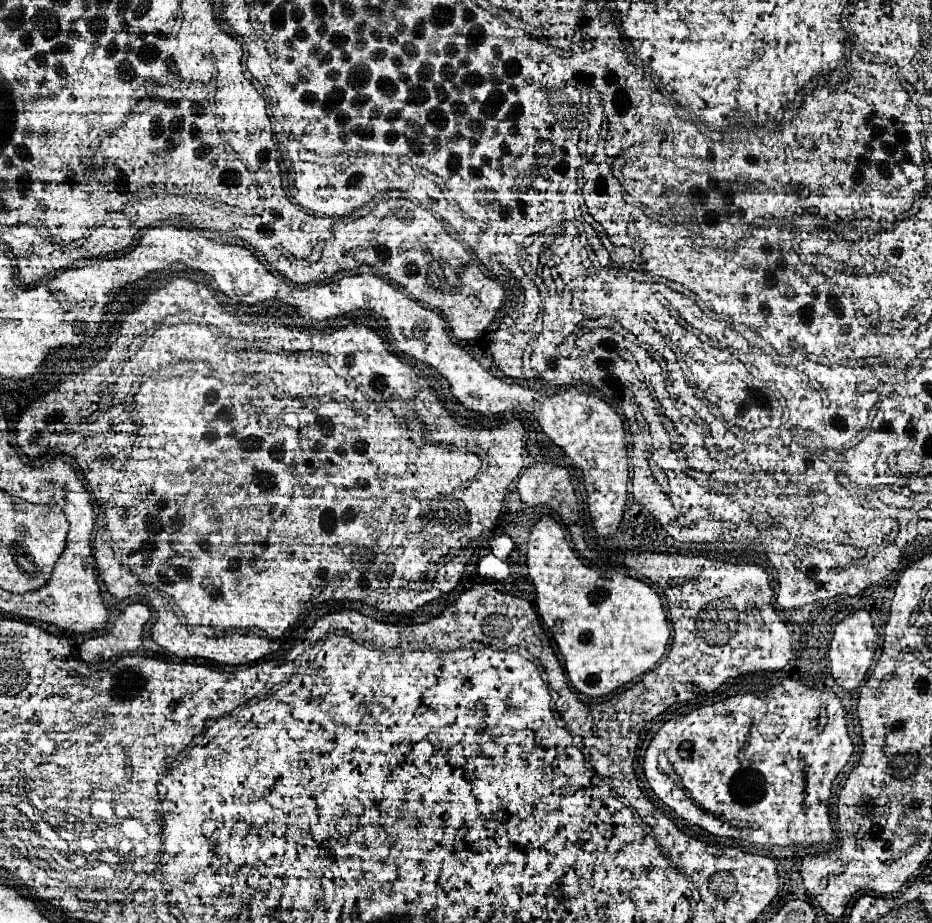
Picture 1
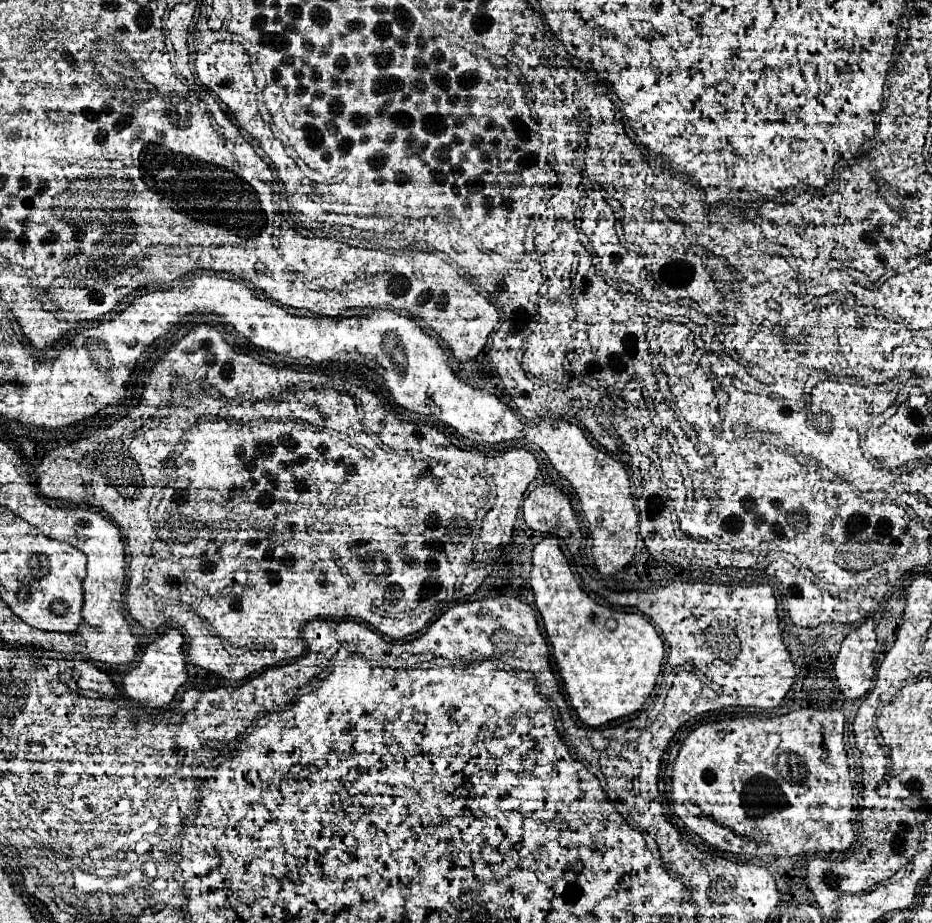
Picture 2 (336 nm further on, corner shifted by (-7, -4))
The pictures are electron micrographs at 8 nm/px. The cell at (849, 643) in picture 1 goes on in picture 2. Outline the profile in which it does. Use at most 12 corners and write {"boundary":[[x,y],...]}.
{"boundary":[[867,617],[841,641],[833,671],[847,699],[873,689],[877,637]]}

